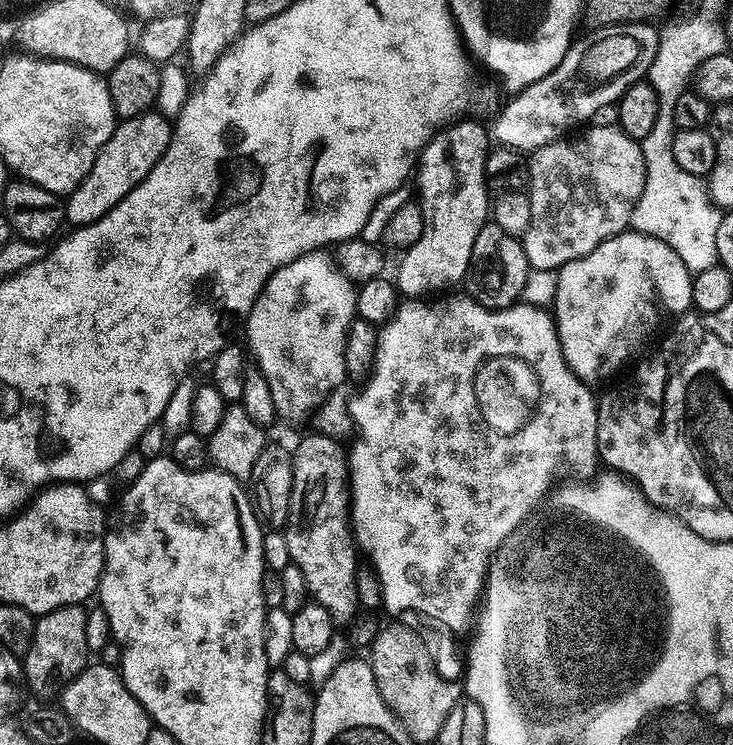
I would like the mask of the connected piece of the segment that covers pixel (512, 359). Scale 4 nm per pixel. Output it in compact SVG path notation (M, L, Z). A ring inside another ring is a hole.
M484 356L476 360L478 370L478 408L486 424L498 436L508 436L518 432L522 426L536 418L540 412L540 398L544 398L542 378L540 374L532 374L536 370L532 362L516 356Z

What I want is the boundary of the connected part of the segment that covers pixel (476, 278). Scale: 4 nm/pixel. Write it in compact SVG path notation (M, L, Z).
M489 222L482 226L478 238L474 238L466 277L467 295L484 308L511 308L524 295L529 271L523 243L517 237L506 234L502 226Z

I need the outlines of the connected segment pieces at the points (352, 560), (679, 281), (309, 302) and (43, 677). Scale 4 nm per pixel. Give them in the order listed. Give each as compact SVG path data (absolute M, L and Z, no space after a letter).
M311 435L292 452L292 497L288 522L282 531L286 546L290 546L292 563L298 566L298 570L302 570L302 578L306 578L309 597L321 604L337 625L351 625L358 612L355 586L358 545L350 523L350 473L346 448L341 441L329 436Z
M619 232L614 238L590 250L590 254L563 264L556 272L556 278L556 333L572 375L585 382L604 380L614 375L647 342L652 327L662 323L664 316L676 318L692 308L693 273L688 271L682 258L666 246L666 242L641 232Z
M317 250L302 254L294 262L284 264L266 282L258 294L246 321L248 328L247 351L254 359L255 367L270 385L274 398L274 410L283 420L304 420L313 415L334 389L346 380L346 338L356 315L357 285L340 271L339 264L327 251Z
M71 604L62 606L58 610L46 613L45 616L39 617L34 626L34 638L30 642L30 650L22 657L22 671L26 681L26 688L36 696L41 696L41 701L48 702L51 696L59 697L68 683L83 672L90 660L90 653L86 646L86 618L88 612L81 605Z

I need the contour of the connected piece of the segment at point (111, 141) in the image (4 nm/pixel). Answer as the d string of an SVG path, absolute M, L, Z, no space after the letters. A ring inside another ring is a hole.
M160 110L144 112L129 120L120 120L110 138L98 150L98 158L94 158L94 166L90 166L90 174L71 192L66 200L66 220L69 225L83 226L93 224L102 218L138 186L150 174L150 170L162 158L172 141L173 125Z

